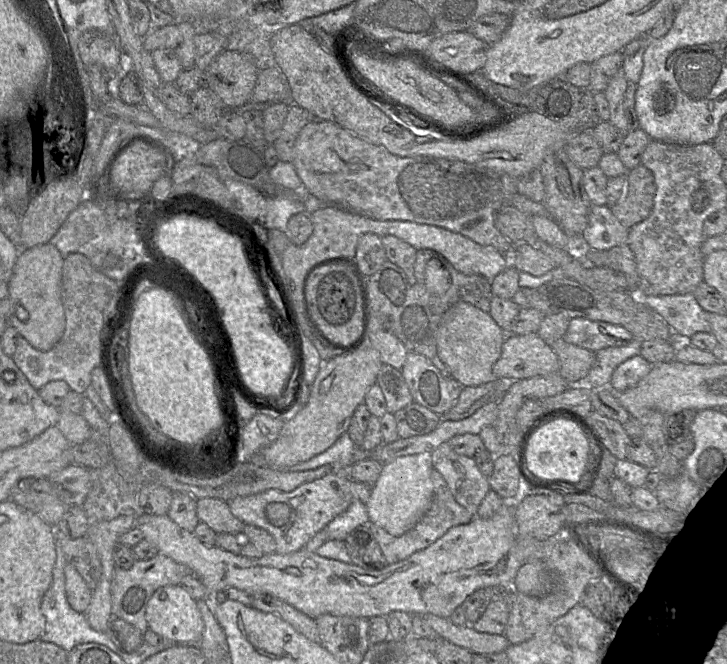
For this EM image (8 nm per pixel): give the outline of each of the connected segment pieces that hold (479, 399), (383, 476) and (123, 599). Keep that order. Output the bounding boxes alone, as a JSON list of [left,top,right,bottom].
[[441,378,513,420],[366,453,433,536],[110,554,191,635]]

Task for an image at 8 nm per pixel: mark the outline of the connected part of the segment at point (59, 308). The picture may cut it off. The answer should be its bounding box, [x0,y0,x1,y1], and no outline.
[8,243,65,351]

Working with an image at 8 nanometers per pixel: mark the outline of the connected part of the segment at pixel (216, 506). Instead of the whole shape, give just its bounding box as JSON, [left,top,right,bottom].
[197,498,245,536]

